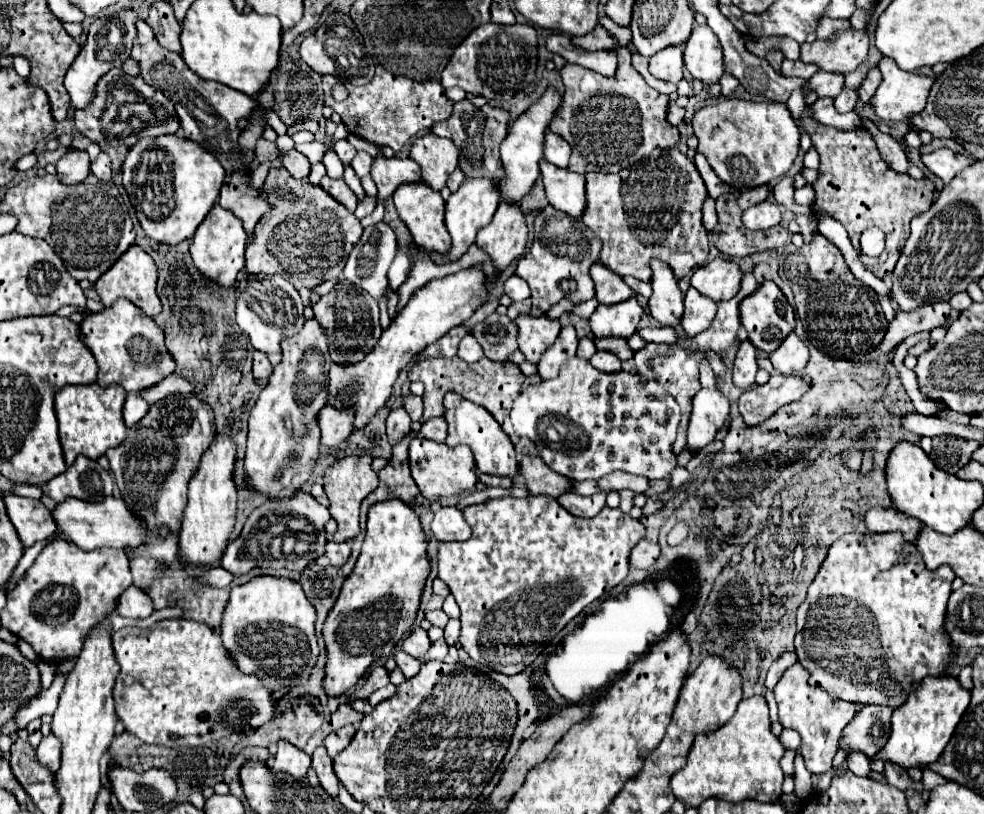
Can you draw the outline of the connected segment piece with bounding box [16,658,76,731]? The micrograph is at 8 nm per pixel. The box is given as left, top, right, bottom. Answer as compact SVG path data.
M76 658L62 660L60 666L58 666L58 674L56 674L52 686L48 690L40 692L40 696L36 696L36 700L30 700L30 704L26 708L22 708L20 712L16 712L16 731L26 729L30 720L40 718L42 714L50 714L58 706L58 694L62 692L68 674L74 668L74 662L76 662Z

